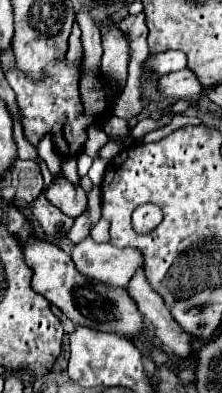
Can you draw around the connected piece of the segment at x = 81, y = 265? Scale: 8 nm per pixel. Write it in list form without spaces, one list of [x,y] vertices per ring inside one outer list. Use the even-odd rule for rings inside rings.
[[[91,236],[73,246],[71,258],[83,276],[119,288],[127,286],[135,270],[143,266],[143,256],[139,250],[117,248],[109,242],[99,244]]]

